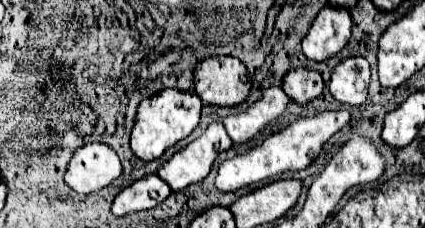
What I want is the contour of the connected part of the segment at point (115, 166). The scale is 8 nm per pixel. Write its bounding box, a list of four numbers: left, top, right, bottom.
[66,143,122,195]

